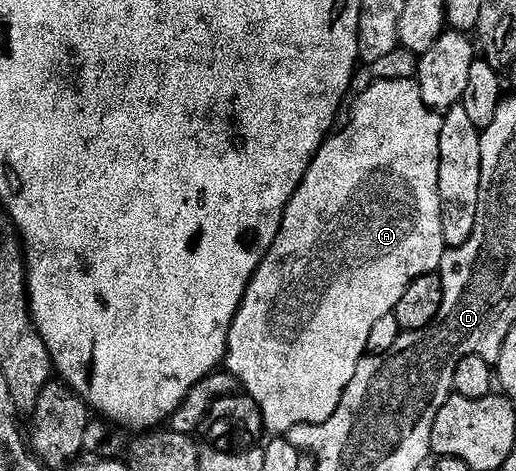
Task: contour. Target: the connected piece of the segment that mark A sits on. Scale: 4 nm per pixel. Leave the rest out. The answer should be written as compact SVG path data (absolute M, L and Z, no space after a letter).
M417 80L372 81L361 92L358 102L354 105L354 114L351 115L350 122L342 130L339 128L327 137L320 151L312 159L300 187L282 212L276 243L272 243L268 255L252 275L248 291L236 311L228 335L225 372L231 373L244 390L245 396L252 398L260 407L266 433L270 435L284 435L292 427L319 425L332 419L348 383L352 383L352 375L356 375L356 367L362 362L362 358L367 356L368 335L372 326L379 319L384 319L384 315L393 313L396 303L400 303L400 295L404 295L404 291L408 291L408 287L416 279L429 273L438 273L442 267L442 256L447 251L441 222L439 190L440 131L443 114L430 109L428 103L424 103L424 95L420 95Z

